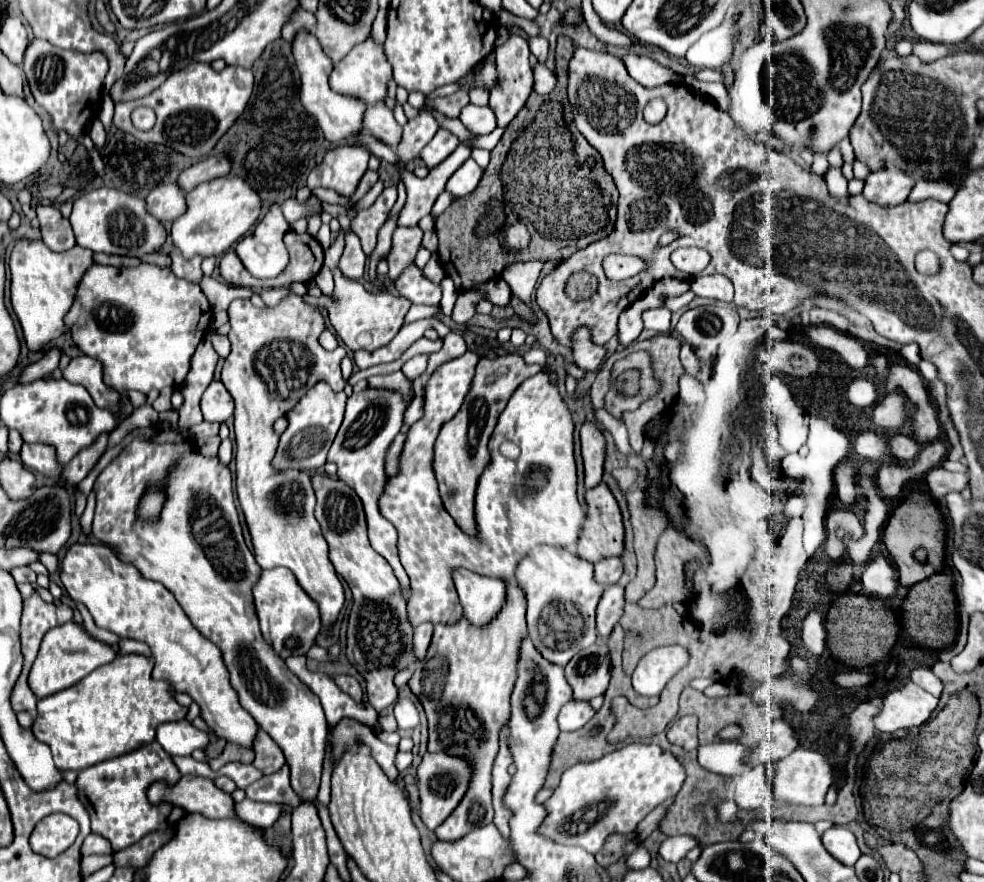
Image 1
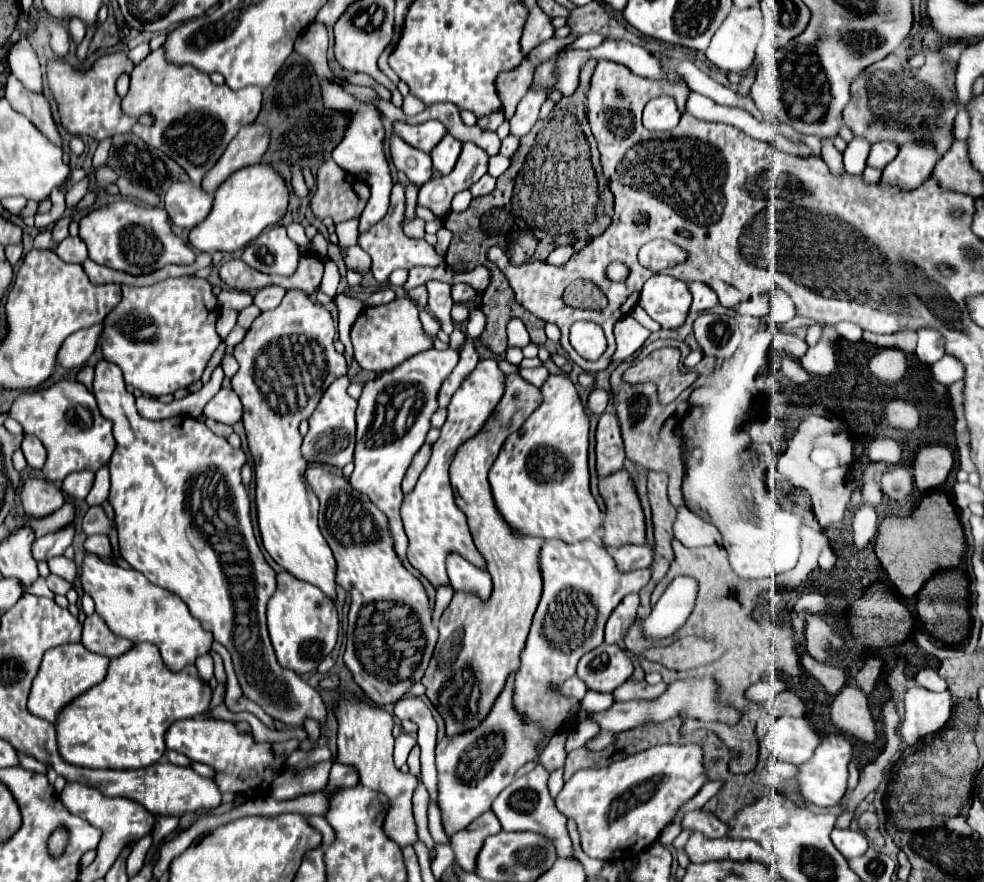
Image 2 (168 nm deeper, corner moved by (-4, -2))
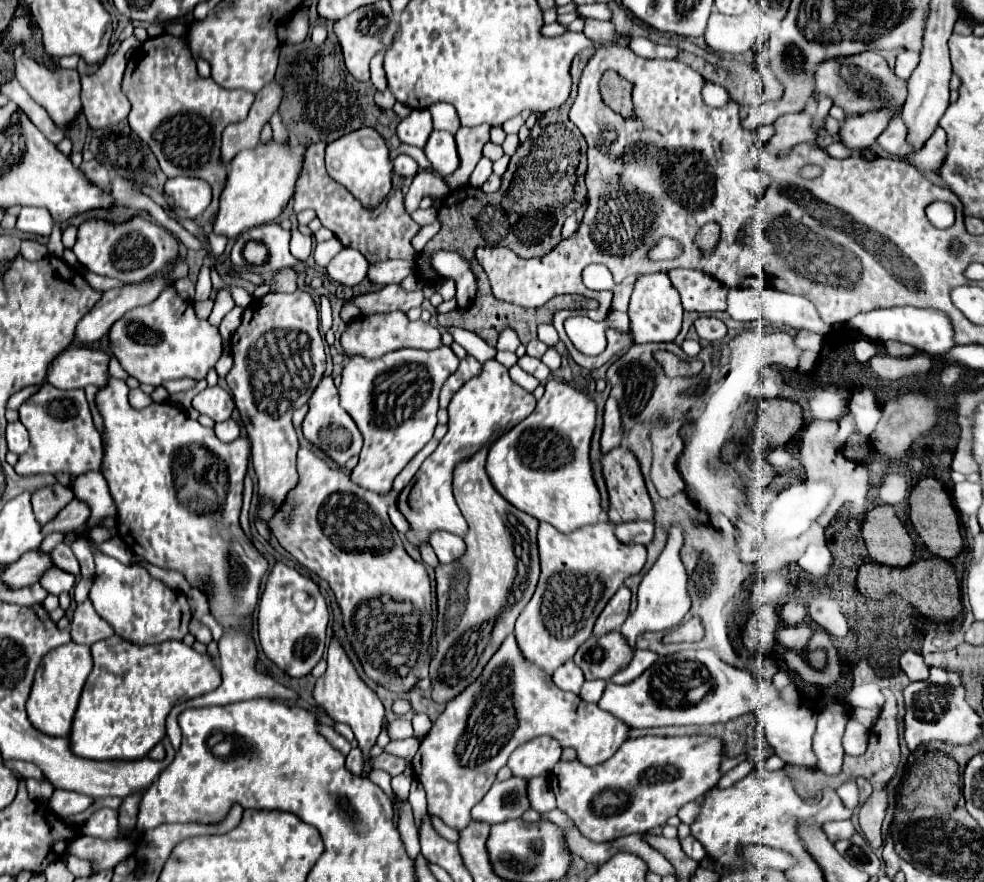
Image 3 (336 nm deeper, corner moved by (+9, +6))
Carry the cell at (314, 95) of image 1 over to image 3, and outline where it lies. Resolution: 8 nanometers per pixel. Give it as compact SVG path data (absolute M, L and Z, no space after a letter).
M361 128L351 132L327 146L327 172L329 176L343 184L363 206L375 208L387 198L393 186L393 166L389 158L389 148L385 140L373 128Z

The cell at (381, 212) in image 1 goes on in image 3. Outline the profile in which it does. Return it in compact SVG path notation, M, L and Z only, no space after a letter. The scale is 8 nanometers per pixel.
M317 142L307 148L305 168L297 182L297 194L293 198L295 212L307 210L307 208L315 210L321 224L329 228L341 240L343 246L359 250L367 258L369 264L391 260L391 258L381 258L381 256L415 256L417 258L417 252L413 250L411 240L421 230L421 226L413 222L413 218L405 212L401 190L391 190L385 202L385 208L379 208L379 210L363 208L357 198L353 198L347 190L341 190L343 186L339 186L325 172L325 146L327 142Z

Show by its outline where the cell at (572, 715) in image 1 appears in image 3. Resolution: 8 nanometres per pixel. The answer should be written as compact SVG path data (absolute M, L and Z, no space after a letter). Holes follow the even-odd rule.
M685 650L673 656L661 656L633 682L625 686L609 682L599 706L633 728L705 726L729 722L753 712L763 724L771 748L783 762L807 768L817 766L817 756L811 748L817 714L807 706L783 702L771 682L757 680L751 670L741 670L723 662L713 650ZM697 686L705 686L705 694L699 696L699 702Z

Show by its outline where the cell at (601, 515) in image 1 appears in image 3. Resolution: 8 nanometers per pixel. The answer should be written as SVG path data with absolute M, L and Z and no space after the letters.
M619 446L619 448L613 448L611 452L607 452L601 462L603 462L603 476L607 482L607 490L609 490L609 500L611 500L611 506L607 512L609 520L613 524L631 522L631 520L651 520L653 502L649 498L637 456L627 446Z

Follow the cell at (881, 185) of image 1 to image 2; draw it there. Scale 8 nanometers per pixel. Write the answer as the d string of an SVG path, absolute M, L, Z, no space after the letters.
M912 142L900 148L898 156L882 170L882 182L898 190L918 188L926 176L932 174L938 154L932 146Z

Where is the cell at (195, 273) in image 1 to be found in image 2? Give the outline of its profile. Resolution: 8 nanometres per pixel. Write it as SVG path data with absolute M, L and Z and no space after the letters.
M130 198L90 208L80 218L80 238L88 246L88 256L94 262L130 274L146 274L166 264L188 266L196 260L194 250L172 232L162 206L140 206Z

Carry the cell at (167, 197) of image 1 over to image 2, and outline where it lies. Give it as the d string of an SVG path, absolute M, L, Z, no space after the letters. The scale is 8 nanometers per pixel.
M174 182L164 196L164 208L172 224L194 228L210 212L212 194L204 192L194 182Z

